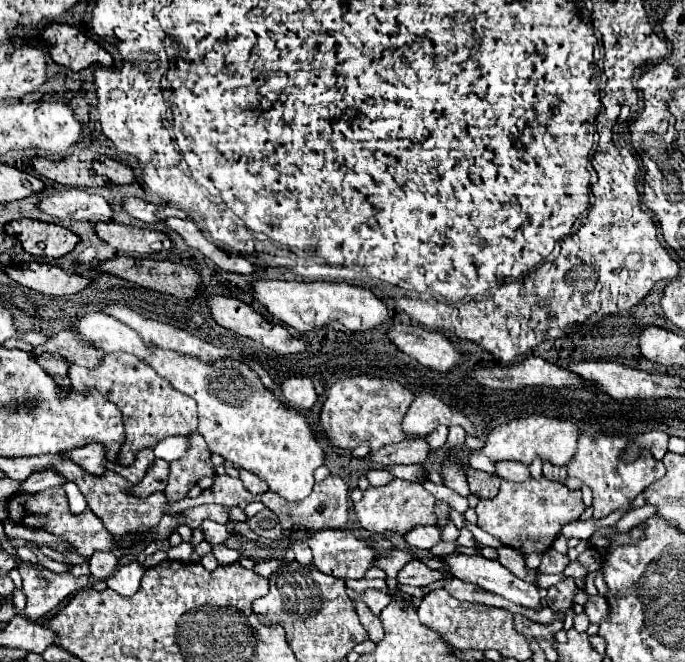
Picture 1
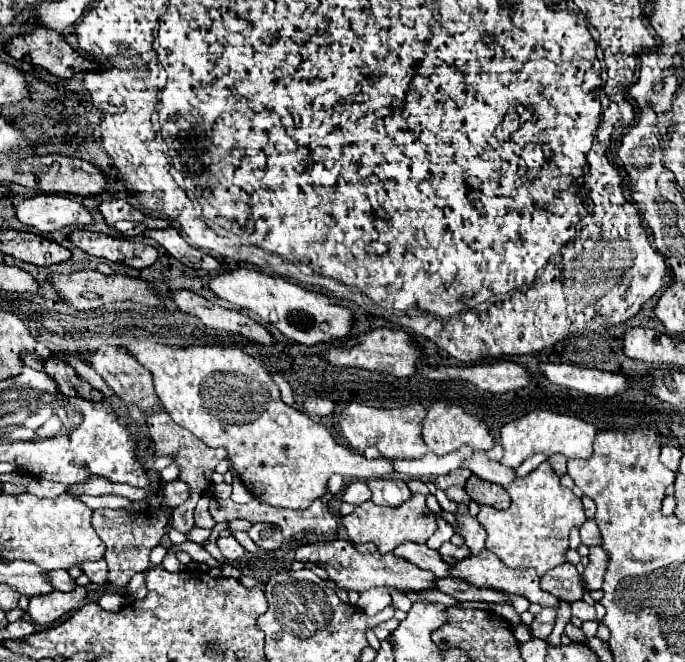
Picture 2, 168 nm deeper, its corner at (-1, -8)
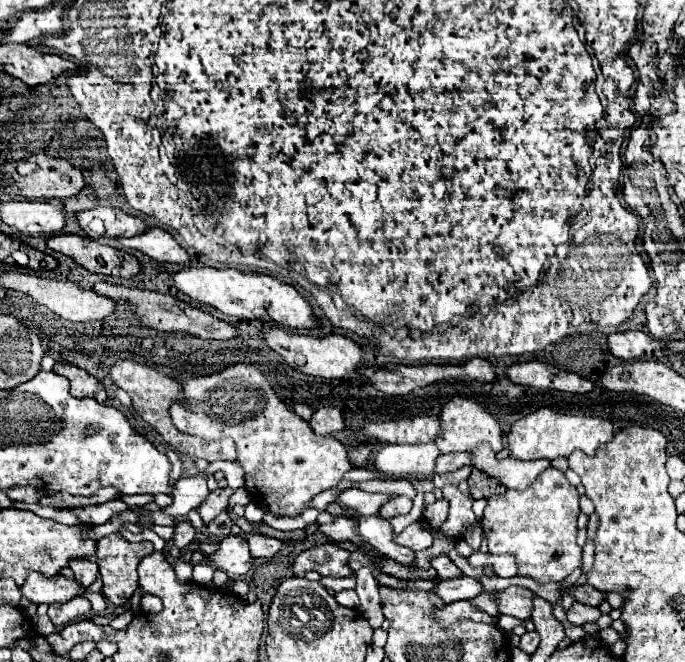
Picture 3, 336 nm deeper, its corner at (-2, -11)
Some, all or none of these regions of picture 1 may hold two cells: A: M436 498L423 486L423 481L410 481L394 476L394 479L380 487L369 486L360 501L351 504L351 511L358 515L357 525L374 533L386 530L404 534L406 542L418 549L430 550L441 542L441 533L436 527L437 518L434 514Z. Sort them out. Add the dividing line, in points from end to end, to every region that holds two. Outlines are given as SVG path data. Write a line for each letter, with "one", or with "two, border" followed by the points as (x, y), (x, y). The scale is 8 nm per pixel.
A: two, border (435, 524), (418, 524), (415, 527), (411, 527), (405, 534)

